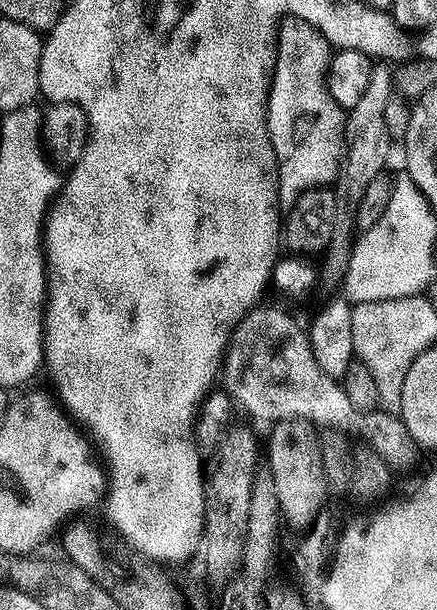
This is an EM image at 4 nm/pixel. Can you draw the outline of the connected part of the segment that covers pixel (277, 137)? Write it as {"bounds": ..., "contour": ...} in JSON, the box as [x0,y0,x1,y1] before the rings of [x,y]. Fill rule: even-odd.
{"bounds":[267,16,346,214],"contour":[[[286,16],[277,25],[277,57],[273,60],[273,74],[269,85],[269,109],[267,126],[271,146],[277,159],[279,174],[279,202],[282,213],[287,214],[293,203],[309,188],[329,186],[336,181],[337,166],[341,162],[341,149],[345,143],[346,109],[338,106],[331,98],[327,83],[327,69],[331,59],[331,44],[325,41],[320,27],[308,24],[297,16]]]}

